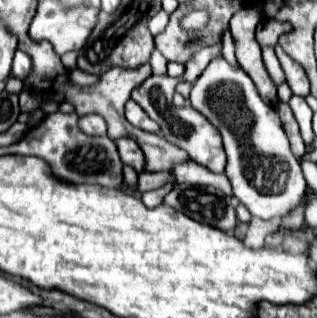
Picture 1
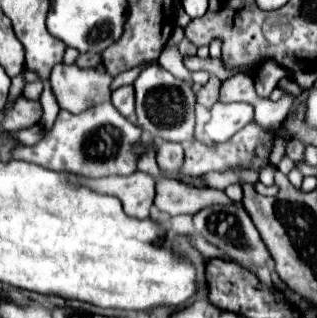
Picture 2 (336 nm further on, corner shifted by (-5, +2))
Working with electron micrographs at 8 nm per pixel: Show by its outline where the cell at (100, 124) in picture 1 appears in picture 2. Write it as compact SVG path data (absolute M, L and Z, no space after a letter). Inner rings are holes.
M55 64L49 76L51 90L59 108L73 114L83 112L95 104L109 100L111 76L107 72L99 74L93 68L79 68L75 64Z

